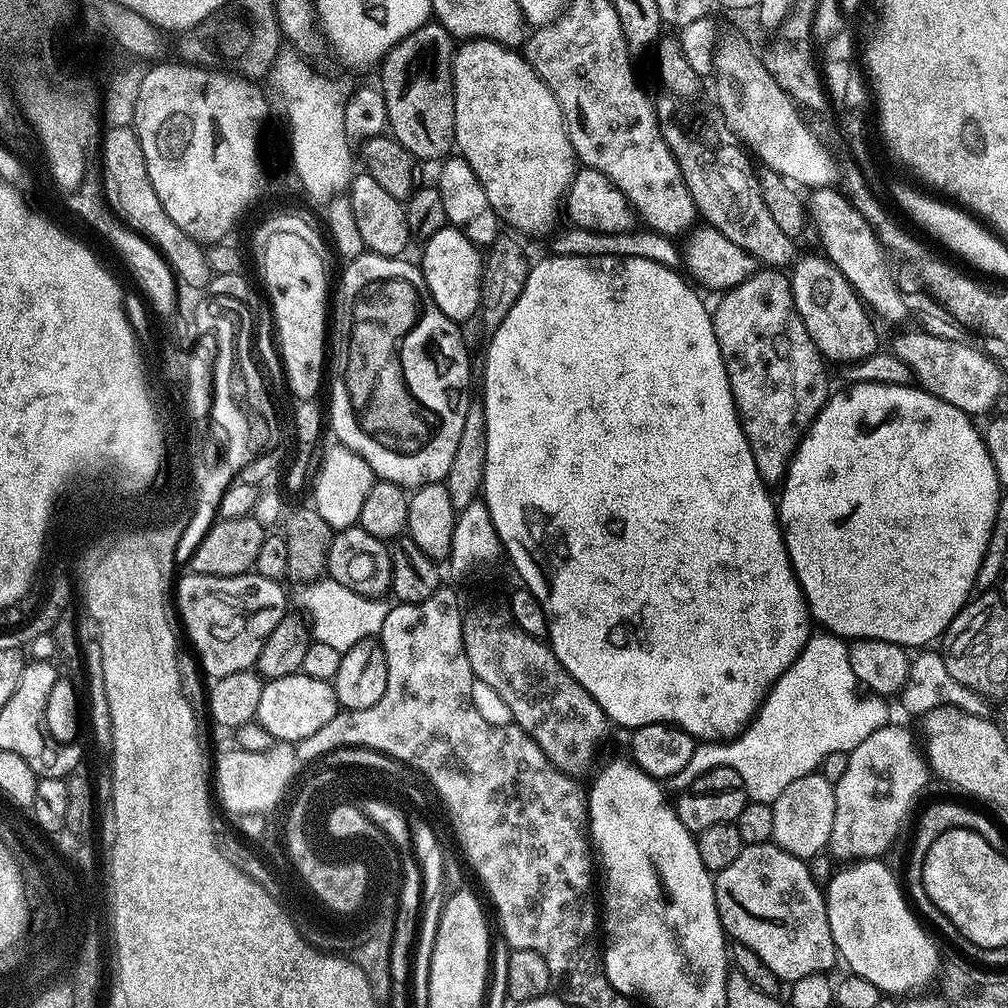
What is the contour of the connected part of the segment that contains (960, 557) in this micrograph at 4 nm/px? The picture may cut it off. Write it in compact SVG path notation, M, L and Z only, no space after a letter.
M855 382L847 385L841 392L833 391L828 397L828 401L824 403L824 409L818 413L812 420L812 425L808 427L808 432L800 440L800 445L796 447L796 453L792 456L792 461L788 463L788 473L784 475L782 487L779 489L780 500L778 496L778 515L782 525L784 534L784 545L788 548L788 557L792 559L792 568L796 571L796 577L800 583L800 589L804 592L804 598L808 602L808 611L815 623L820 624L821 629L827 630L831 635L841 638L851 638L852 640L881 640L882 642L894 642L908 650L920 650L931 640L939 641L944 635L944 631L950 626L950 622L958 615L968 603L976 588L976 579L978 578L978 566L982 566L982 558L988 549L990 542L990 534L995 522L995 512L998 510L999 502L1002 497L1002 481L998 478L996 467L992 461L992 455L988 452L988 446L985 437L975 428L973 417L968 413L958 410L958 406L950 406L950 402L946 402L942 398L938 398L934 394L924 391L919 386L909 386L906 384L857 384Z

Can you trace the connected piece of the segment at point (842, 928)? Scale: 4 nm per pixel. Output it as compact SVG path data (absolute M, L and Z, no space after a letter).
M880 858L861 860L841 868L844 869L829 882L828 888L826 884L826 899L830 934L834 938L839 959L843 963L844 960L848 963L847 971L853 976L861 976L866 982L872 983L882 994L896 994L892 992L912 994L923 989L920 987L931 976L933 979L937 975L940 957L938 958L936 954L935 942L928 937L927 930L916 921L917 913L906 899L906 892L901 881L900 884L896 881L897 873L890 871Z

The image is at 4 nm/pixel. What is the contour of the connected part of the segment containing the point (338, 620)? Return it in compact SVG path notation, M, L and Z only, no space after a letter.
M321 578L307 585L305 592L308 592L304 596L304 604L308 607L306 616L310 621L310 631L314 639L318 642L326 642L326 646L334 646L334 650L338 650L342 653L358 642L375 637L382 630L382 622L386 618L390 607L387 599L362 596L331 578Z

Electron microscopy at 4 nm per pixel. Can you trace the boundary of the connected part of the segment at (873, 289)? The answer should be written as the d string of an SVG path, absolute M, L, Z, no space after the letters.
M835 187L811 189L809 196L812 197L807 197L806 212L810 217L811 227L813 224L820 235L823 255L852 283L853 290L877 317L880 315L886 320L905 319L902 294L896 289L893 269L882 255L881 246L866 218L862 218L862 214L858 214L858 210L844 197L844 193Z

